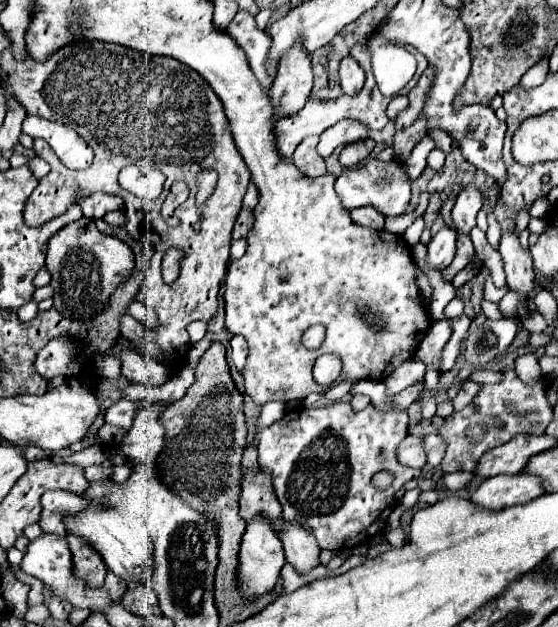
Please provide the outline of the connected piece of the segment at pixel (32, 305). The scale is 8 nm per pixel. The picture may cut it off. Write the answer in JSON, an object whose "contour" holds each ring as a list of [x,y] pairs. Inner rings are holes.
{"contour":[[[31,300],[27,304],[23,305],[17,311],[17,314],[22,322],[26,322],[32,320],[37,315],[38,312],[39,310],[37,303],[34,300]]]}

